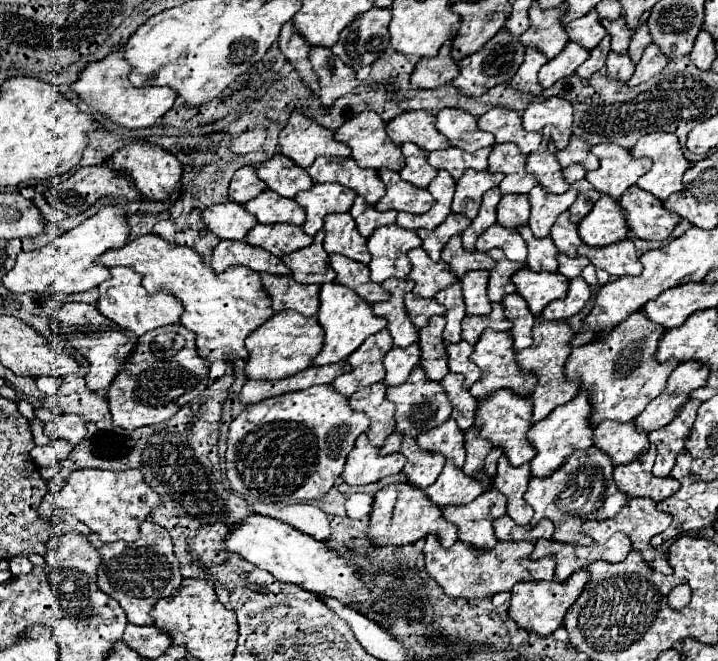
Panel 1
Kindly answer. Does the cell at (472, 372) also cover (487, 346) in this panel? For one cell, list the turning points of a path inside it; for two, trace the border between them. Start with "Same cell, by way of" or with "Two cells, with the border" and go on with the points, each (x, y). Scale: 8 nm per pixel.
Two cells, with the border (470, 387), (475, 382), (478, 382), (483, 375), (481, 368), (471, 360), (474, 347)

